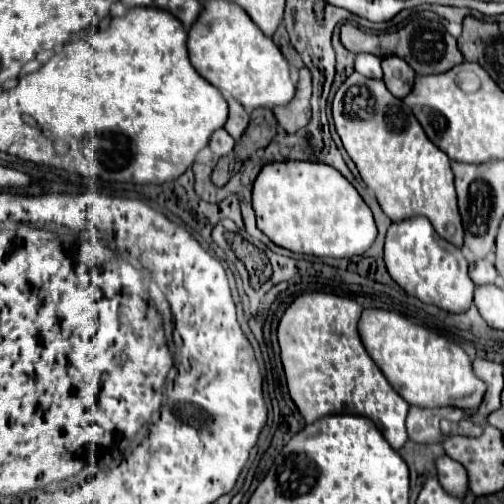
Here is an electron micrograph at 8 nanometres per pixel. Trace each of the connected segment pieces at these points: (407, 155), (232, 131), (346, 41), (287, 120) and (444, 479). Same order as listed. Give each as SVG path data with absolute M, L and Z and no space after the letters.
M352 72L338 88L332 112L336 132L348 156L356 164L366 186L374 190L384 214L394 222L426 216L440 238L462 248L464 228L458 212L450 160L428 140L412 110L406 108L400 98L392 96L382 80Z
M228 98L228 106L230 106L230 114L228 114L228 120L226 120L224 128L226 128L226 132L228 132L234 140L238 140L238 138L242 136L242 132L246 130L250 116L248 116L248 112L244 110L244 106L242 106L238 100L234 100L234 98Z
M344 24L340 28L342 44L346 50L360 54L360 52L386 52L390 48L390 34L366 34L352 24Z
M300 68L300 80L296 84L294 98L284 106L274 108L276 120L286 132L296 132L310 122L310 94L312 94L310 70Z
M442 456L438 458L436 466L438 466L438 480L444 486L444 490L450 496L464 498L468 494L468 474L462 468L462 464L452 460L450 456Z

